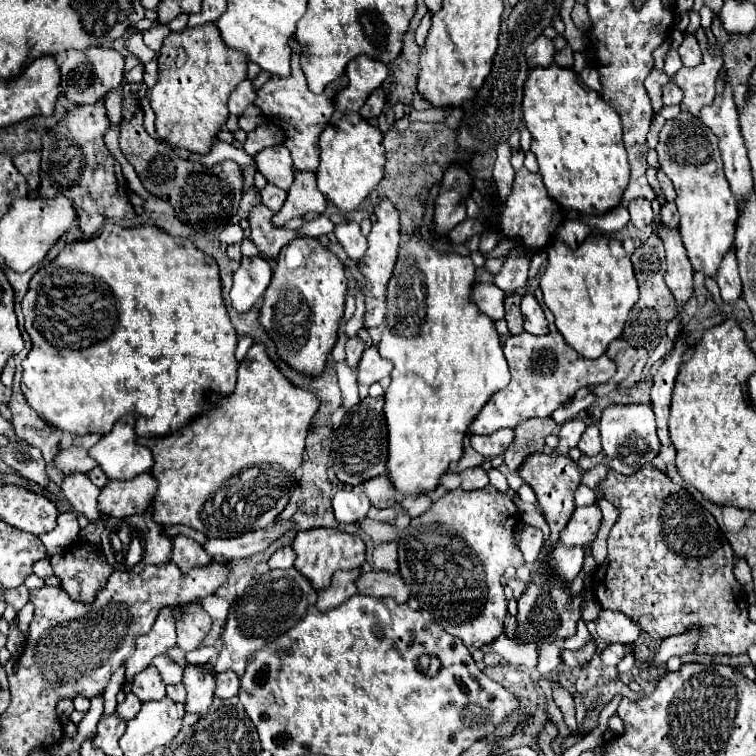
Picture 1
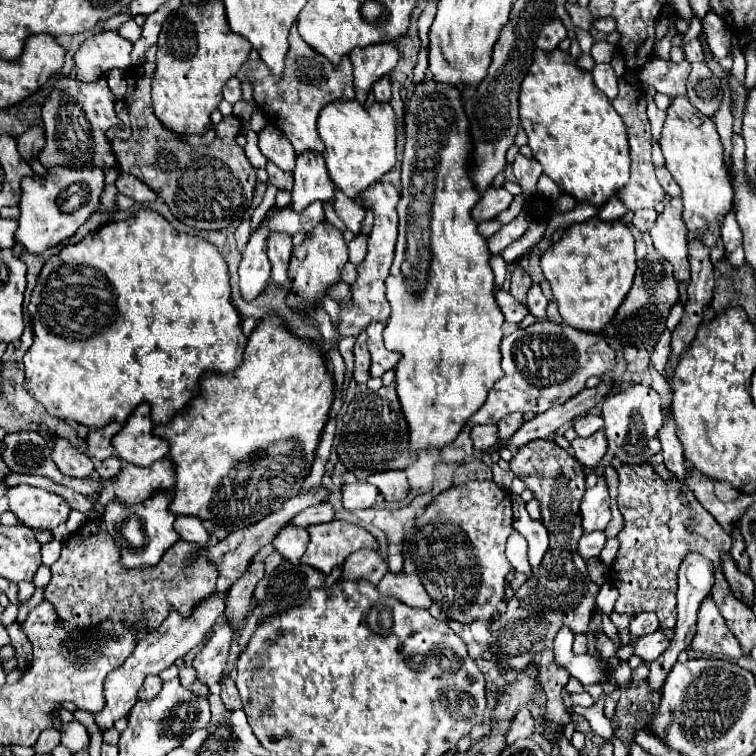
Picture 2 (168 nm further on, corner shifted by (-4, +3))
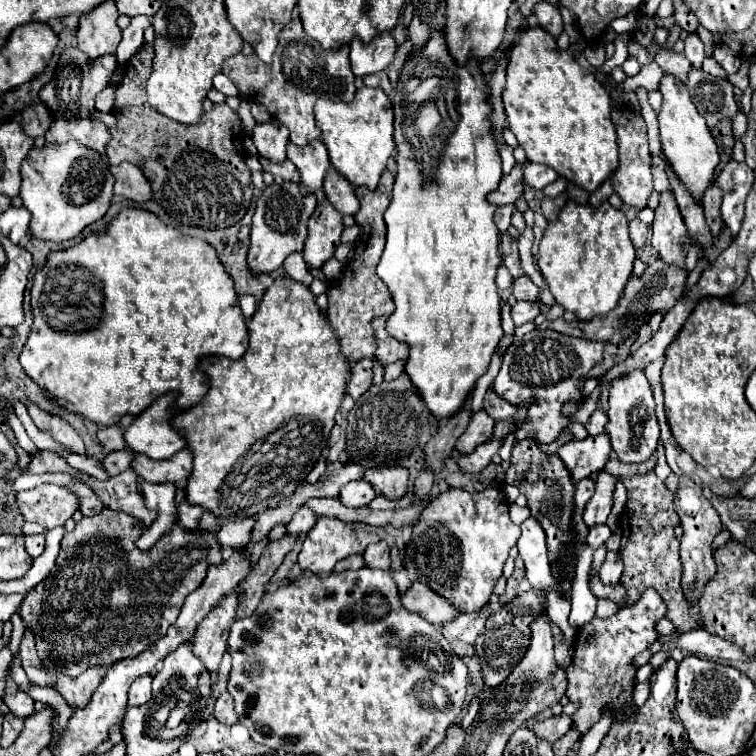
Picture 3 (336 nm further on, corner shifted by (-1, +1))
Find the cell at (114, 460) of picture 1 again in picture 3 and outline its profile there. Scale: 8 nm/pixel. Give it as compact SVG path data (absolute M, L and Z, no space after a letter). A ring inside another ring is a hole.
M174 394L156 398L152 406L140 412L126 428L124 440L134 454L144 454L152 460L166 460L184 448L182 438L178 438L168 424L168 416L172 418L172 400Z

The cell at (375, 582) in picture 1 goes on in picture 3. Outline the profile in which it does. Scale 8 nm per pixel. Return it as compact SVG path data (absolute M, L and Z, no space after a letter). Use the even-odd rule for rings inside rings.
M414 582L406 592L402 592L400 602L406 610L420 614L434 626L440 626L458 616L458 610L454 610L454 606L450 606L444 598L438 598L438 594L434 594L422 582Z

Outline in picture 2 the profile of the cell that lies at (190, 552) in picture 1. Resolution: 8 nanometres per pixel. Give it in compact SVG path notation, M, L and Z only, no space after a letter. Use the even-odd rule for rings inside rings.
M177 516L175 530L187 542L197 542L197 544L209 542L209 532L203 528L203 522L197 520L197 516L195 518L193 516Z

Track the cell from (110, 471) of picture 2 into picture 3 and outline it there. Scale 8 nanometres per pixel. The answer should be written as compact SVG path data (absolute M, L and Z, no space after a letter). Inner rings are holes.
M128 448L116 450L116 452L110 452L110 454L104 456L102 466L104 466L108 476L118 476L120 472L130 468L130 458L134 458L134 452L130 452Z

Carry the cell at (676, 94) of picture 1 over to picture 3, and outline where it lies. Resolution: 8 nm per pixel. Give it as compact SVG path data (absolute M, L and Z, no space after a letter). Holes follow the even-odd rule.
M660 50L656 54L656 60L658 60L660 68L664 70L664 74L670 74L670 76L678 78L680 82L686 82L692 64L688 58L684 58L682 52L676 54L676 52L668 52L668 50Z

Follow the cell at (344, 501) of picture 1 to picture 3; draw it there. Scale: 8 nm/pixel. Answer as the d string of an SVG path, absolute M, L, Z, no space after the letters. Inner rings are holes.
M356 480L356 482L348 482L342 490L340 490L340 502L348 508L360 508L360 506L368 506L372 500L376 498L374 488L364 482L364 480Z

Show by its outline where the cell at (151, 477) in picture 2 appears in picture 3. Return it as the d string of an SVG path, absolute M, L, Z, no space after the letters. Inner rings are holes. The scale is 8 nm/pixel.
M182 448L172 458L162 462L154 462L136 454L132 460L132 470L146 482L174 482L176 486L184 486L186 474L190 474L190 454L186 454L186 448Z

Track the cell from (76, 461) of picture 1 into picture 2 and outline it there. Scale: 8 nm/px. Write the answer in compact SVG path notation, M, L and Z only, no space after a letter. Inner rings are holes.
M107 424L103 428L91 430L87 436L87 456L97 458L97 460L105 460L113 454L113 446L111 446L111 438L121 430L121 424Z

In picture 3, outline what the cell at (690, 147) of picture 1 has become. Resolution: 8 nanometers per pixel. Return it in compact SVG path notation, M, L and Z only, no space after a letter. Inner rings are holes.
M664 76L660 82L660 92L664 96L662 110L658 112L662 154L668 160L672 172L686 186L694 202L702 202L704 192L714 184L714 178L716 178L714 172L720 164L718 146L706 126L706 120L698 114L696 106L690 102L690 94L682 82L678 82L676 78Z

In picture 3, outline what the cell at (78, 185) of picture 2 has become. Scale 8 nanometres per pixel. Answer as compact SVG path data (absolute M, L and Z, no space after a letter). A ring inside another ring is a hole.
M78 142L32 148L20 168L22 188L20 198L32 214L30 234L38 240L64 242L78 236L88 224L100 220L110 206L114 178L110 166L94 150L78 146Z

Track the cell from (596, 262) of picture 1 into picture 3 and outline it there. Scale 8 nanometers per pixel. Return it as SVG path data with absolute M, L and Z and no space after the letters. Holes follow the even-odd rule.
M566 202L566 206L560 210L560 216L556 222L548 224L544 238L540 242L540 254L538 254L538 268L556 300L564 310L576 314L578 320L592 320L594 316L608 314L622 296L622 290L628 284L628 278L632 276L632 266L636 258L636 248L632 246L630 234L628 234L628 220L622 210L612 208L608 202L602 202L598 208L580 206L576 202Z

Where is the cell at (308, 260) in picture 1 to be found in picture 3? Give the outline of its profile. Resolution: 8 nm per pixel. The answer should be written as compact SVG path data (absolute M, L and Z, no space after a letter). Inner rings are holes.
M330 202L318 204L316 212L308 220L308 238L302 250L304 262L310 268L322 268L324 262L334 256L342 230L342 216L330 208Z

